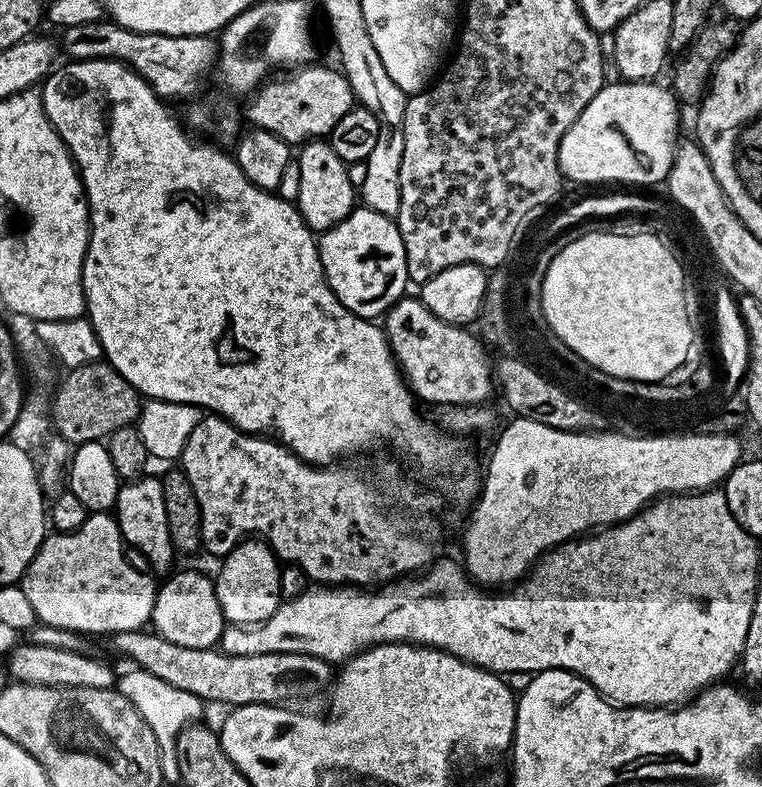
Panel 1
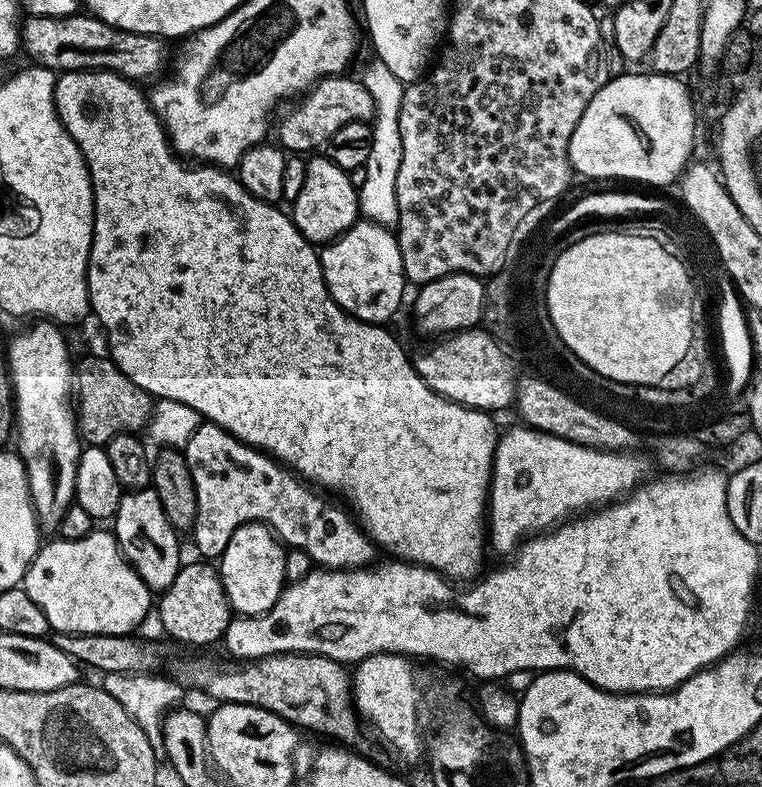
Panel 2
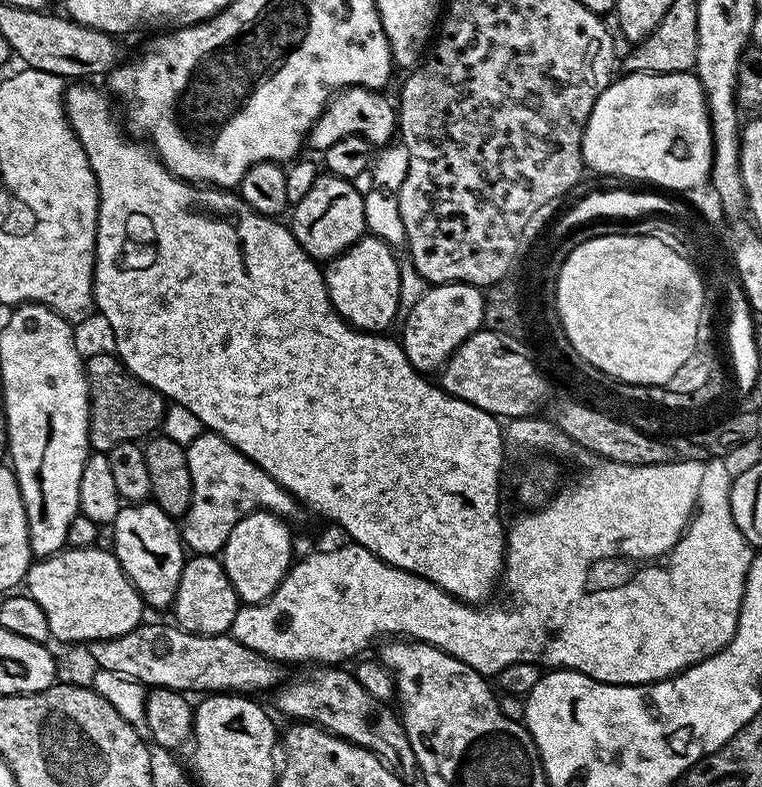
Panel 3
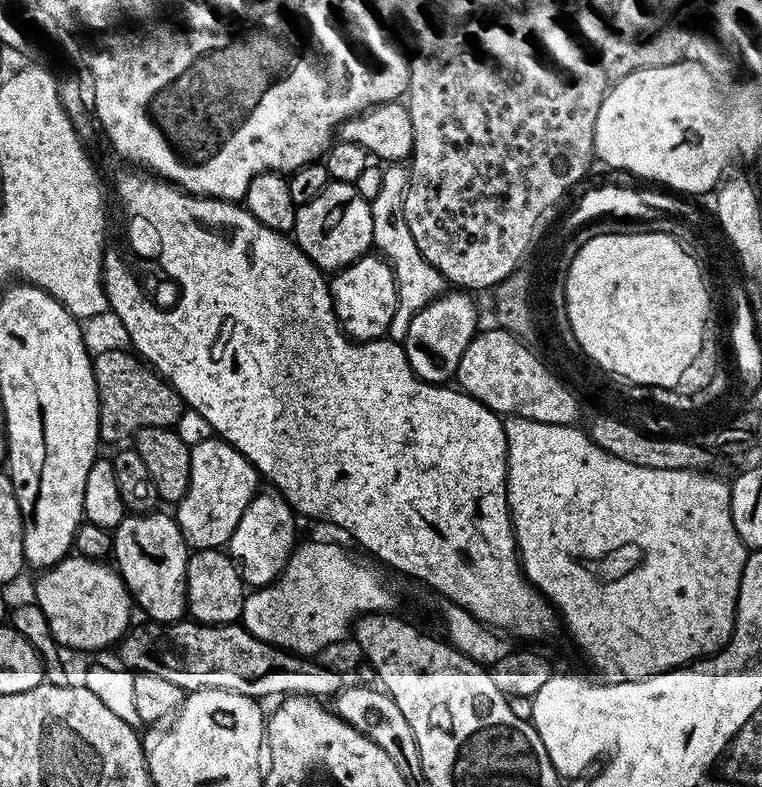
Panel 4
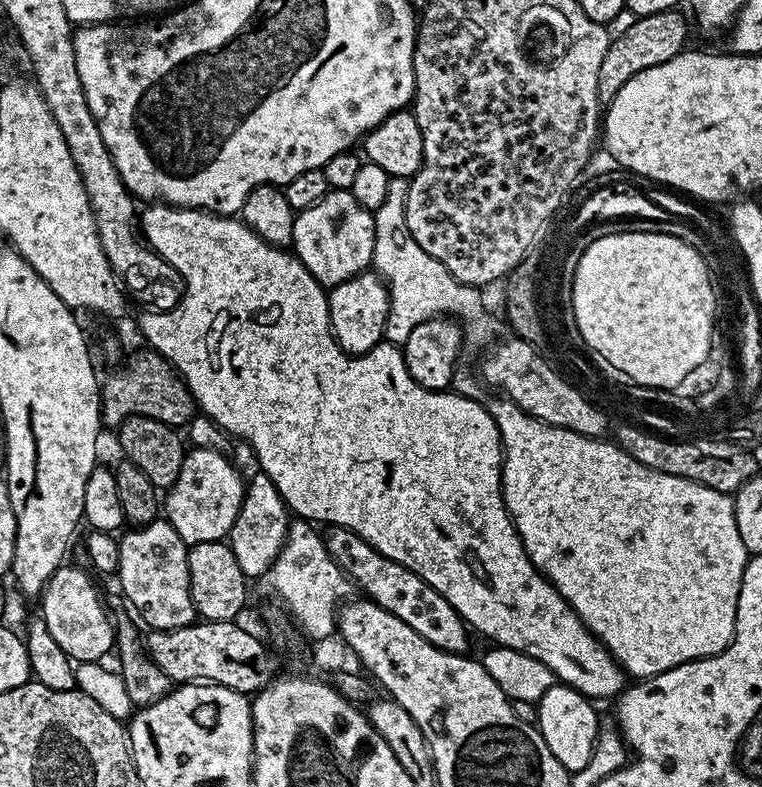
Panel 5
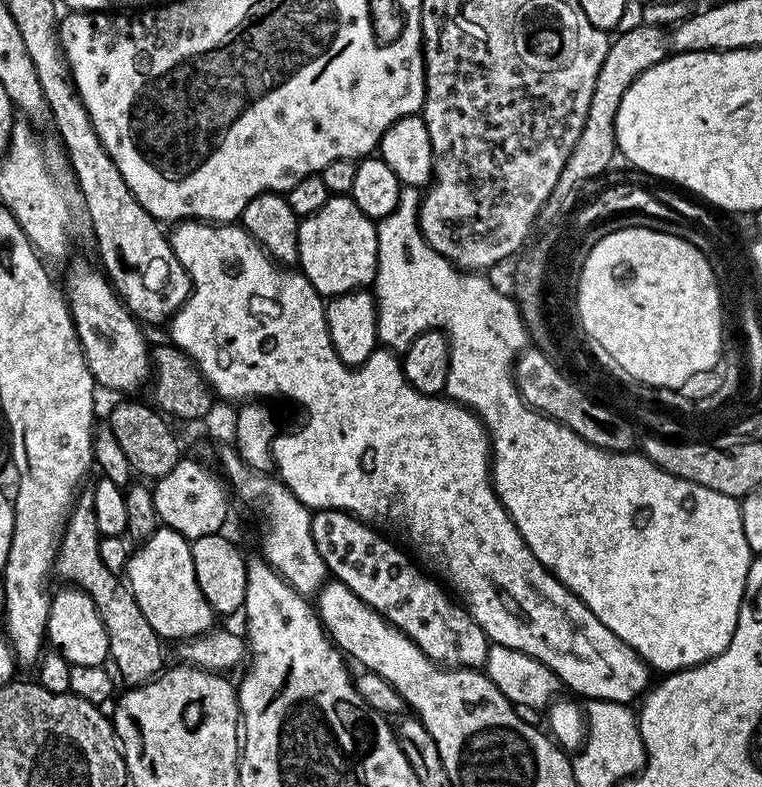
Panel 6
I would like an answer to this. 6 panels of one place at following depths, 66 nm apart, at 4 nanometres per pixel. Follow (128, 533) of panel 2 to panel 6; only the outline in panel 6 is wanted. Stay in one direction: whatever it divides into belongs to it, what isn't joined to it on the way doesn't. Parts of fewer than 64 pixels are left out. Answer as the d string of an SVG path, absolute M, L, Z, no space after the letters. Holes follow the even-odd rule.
M161 526L133 551L128 559L126 583L132 589L146 622L150 622L165 641L183 642L213 631L212 607L198 588L198 578L194 578L191 543L174 529Z

